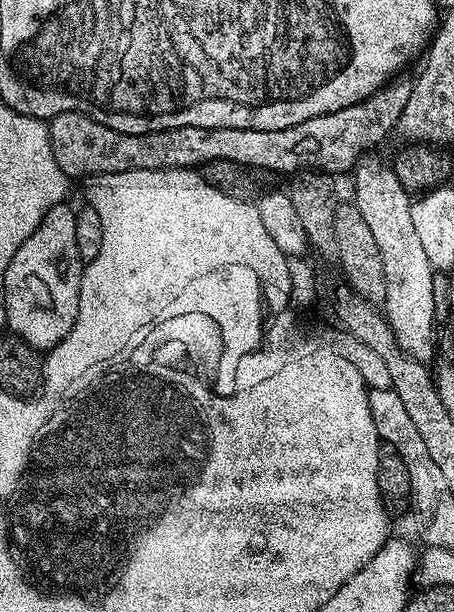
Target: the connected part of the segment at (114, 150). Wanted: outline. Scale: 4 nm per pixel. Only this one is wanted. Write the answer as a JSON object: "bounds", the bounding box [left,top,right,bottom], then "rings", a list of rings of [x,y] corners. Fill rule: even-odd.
{"bounds":[48,79,411,178],"rings":[[[401,79],[390,80],[366,100],[319,118],[307,118],[307,122],[299,122],[299,126],[287,126],[283,130],[179,126],[162,132],[123,134],[103,126],[103,122],[95,122],[82,112],[64,112],[48,121],[51,150],[55,154],[55,162],[59,162],[59,170],[70,178],[142,170],[193,170],[212,160],[239,162],[248,168],[261,168],[266,174],[293,174],[298,170],[348,173],[362,156],[373,150],[376,144],[384,142],[389,131],[397,128],[411,87],[408,79]]]}

